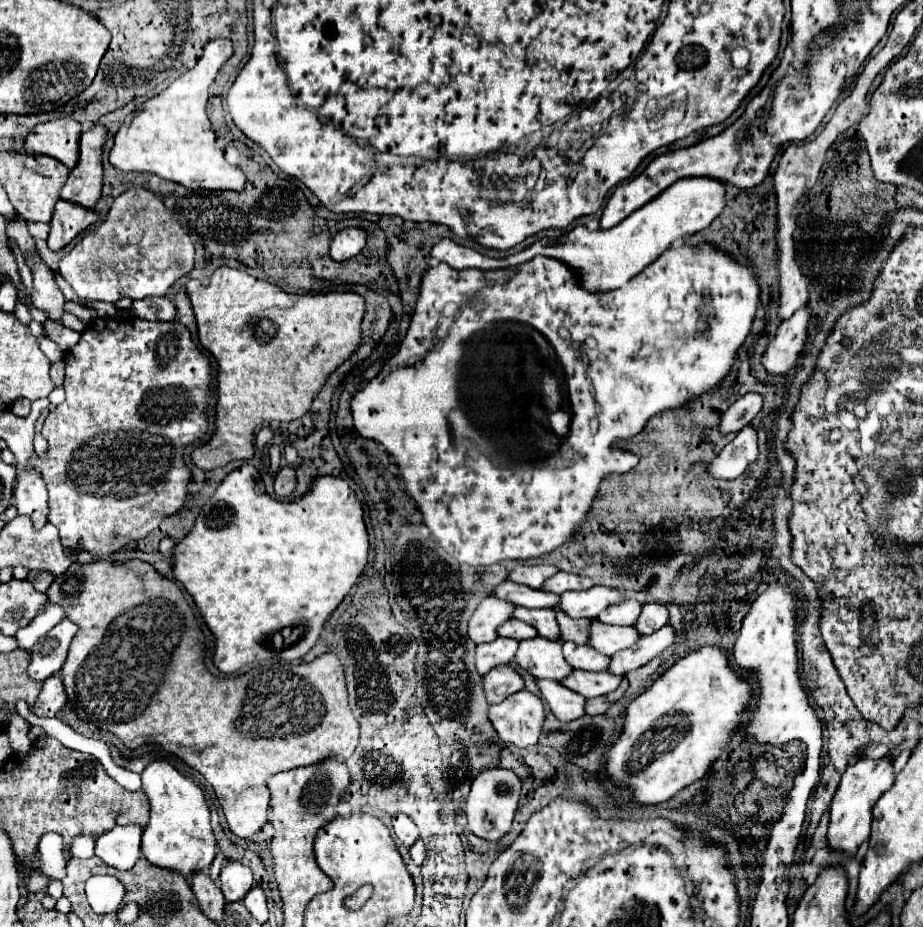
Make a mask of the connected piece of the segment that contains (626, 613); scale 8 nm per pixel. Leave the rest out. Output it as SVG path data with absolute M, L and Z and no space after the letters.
M622 598L620 602L608 606L604 612L600 612L598 620L606 622L606 624L618 624L618 626L632 626L632 622L636 622L636 618L640 616L642 606L636 600L628 600Z

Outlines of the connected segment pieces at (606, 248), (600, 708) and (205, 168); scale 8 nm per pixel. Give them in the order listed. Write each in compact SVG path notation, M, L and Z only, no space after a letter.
M682 178L680 182L672 184L660 198L654 198L644 206L644 210L636 210L636 214L628 216L624 222L614 226L612 230L596 230L588 232L584 226L576 226L570 230L562 242L546 244L544 240L534 242L524 252L518 252L510 258L494 260L486 258L480 252L460 246L452 242L450 238L442 238L438 244L434 244L430 256L438 258L440 262L446 262L452 268L480 268L480 270L500 270L524 264L532 260L534 256L548 256L564 262L566 266L572 266L580 286L588 292L610 292L626 284L630 278L640 274L646 266L650 266L666 248L672 246L678 238L696 234L712 224L716 216L724 210L724 190L726 186L722 182L712 182L712 178Z
M622 684L614 694L610 694L610 696L598 696L598 698L586 700L586 714L588 714L588 716L604 714L604 712L608 710L608 706L610 706L614 700L618 700L622 694L624 694L624 684Z
M218 38L204 46L204 54L198 58L196 66L188 72L184 72L180 78L176 78L166 90L162 90L158 96L148 98L140 112L132 118L130 126L128 120L120 126L120 130L114 136L114 144L110 150L110 164L122 172L150 172L164 180L182 184L186 188L206 188L206 190L236 190L240 192L246 184L246 176L240 168L230 166L224 160L224 152L216 146L216 136L210 126L210 120L206 116L206 104L208 104L208 88L214 82L220 66L232 56L232 42Z

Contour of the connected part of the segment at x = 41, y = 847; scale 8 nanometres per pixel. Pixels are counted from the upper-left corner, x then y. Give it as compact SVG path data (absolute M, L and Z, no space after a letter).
M46 832L38 846L36 852L40 856L38 860L38 870L48 878L48 880L64 880L66 876L66 856L64 856L64 844L62 836L56 832Z

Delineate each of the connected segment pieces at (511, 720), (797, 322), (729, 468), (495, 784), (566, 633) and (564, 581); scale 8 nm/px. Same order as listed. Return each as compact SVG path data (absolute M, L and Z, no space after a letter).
M520 690L504 702L490 706L488 718L502 742L528 748L538 742L544 722L544 708L538 696Z
M800 308L792 318L778 326L776 340L772 338L762 356L762 366L772 376L784 376L798 360L810 324L808 308Z
M746 426L730 444L722 448L722 452L706 466L706 470L716 480L734 480L748 468L750 462L756 460L756 456L756 430L752 426Z
M492 768L492 770L484 770L480 772L470 788L470 794L466 798L466 820L468 820L468 832L472 832L478 838L484 840L500 840L512 824L518 800L520 800L520 780L514 772L504 770L504 768Z
M556 610L556 620L560 626L560 640L562 642L570 640L574 644L588 644L588 626L592 620L568 618L562 610Z
M558 572L552 578L548 578L540 590L546 592L554 592L554 594L562 594L568 590L588 590L592 588L590 578L578 576L578 574L570 574L570 572Z

